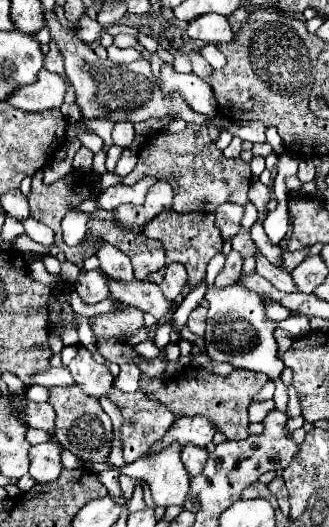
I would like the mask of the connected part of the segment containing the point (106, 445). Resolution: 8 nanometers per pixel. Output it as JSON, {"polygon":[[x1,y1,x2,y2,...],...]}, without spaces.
{"polygon":[[50,387,50,399,48,403,56,411,56,427,54,435,60,441,60,445,68,451,72,451,78,459,84,463,104,463,108,461,110,449,112,449,112,421,102,411,96,397,88,397,80,391,80,387]]}

